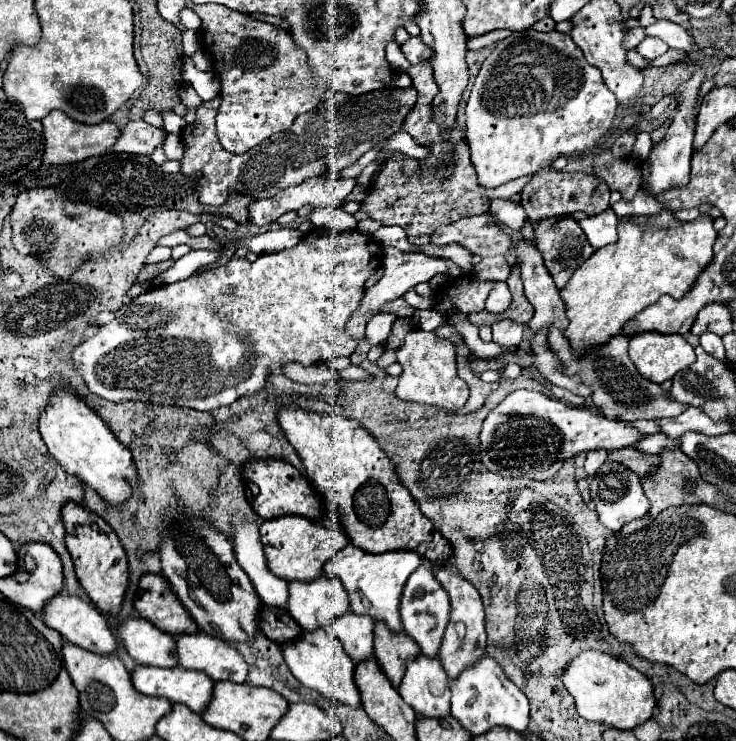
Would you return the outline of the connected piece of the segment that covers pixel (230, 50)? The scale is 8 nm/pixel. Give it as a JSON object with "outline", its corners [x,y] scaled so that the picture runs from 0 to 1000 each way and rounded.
{"outline":[[[293,4],[264,7],[261,15],[274,26],[274,36],[272,36],[274,66],[283,72],[288,82],[288,93],[302,112],[299,128],[304,139],[293,155],[293,174],[296,174],[296,188],[307,204],[332,206],[345,196],[351,196],[353,190],[364,188],[367,182],[391,177],[408,152],[427,147],[443,131],[443,126],[451,123],[446,120],[446,115],[440,115],[440,109],[429,109],[424,104],[424,93],[418,93],[416,72],[408,63],[402,63],[397,47],[389,39],[364,34],[359,28],[345,26],[337,18],[315,15]]]}

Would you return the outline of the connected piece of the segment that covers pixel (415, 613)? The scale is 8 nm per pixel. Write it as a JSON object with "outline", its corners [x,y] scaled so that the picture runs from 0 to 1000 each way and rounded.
{"outline":[[[573,760],[554,779],[549,798],[546,798],[543,833],[546,833],[546,843],[549,843],[552,857],[557,857],[571,870],[571,879],[582,887],[592,887],[598,868],[601,868],[603,849],[609,843],[609,835],[611,835],[611,808],[609,808],[609,800],[603,798],[603,792],[592,784],[587,765],[582,760]]]}

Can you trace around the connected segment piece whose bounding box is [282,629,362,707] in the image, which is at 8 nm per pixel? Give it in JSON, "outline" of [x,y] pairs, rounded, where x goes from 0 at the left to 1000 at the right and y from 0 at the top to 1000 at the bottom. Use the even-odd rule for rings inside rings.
{"outline":[[[427,849],[427,852],[410,852],[413,860],[408,860],[408,865],[402,865],[402,870],[386,870],[383,884],[386,892],[391,895],[397,911],[418,930],[435,933],[443,941],[451,941],[454,946],[478,951],[478,954],[489,954],[489,935],[486,927],[481,924],[481,892],[473,887],[473,881],[467,881],[467,873],[462,870],[462,865],[457,865],[457,860],[451,860],[451,854],[446,854],[446,849]]]}

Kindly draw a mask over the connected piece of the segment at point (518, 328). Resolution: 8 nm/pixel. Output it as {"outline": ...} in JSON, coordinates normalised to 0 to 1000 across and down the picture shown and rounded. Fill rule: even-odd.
{"outline":[[[685,430],[685,433],[677,433],[668,439],[671,460],[679,466],[707,466],[709,447],[712,447],[712,439],[693,433],[693,430]]]}

